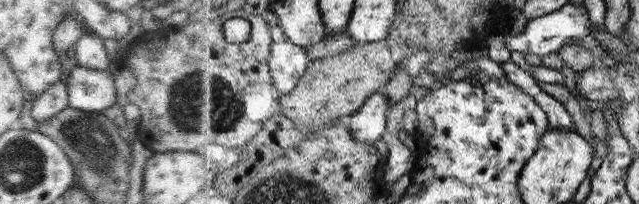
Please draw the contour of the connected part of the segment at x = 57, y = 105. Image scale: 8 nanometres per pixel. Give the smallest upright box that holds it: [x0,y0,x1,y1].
[31,78,68,122]

